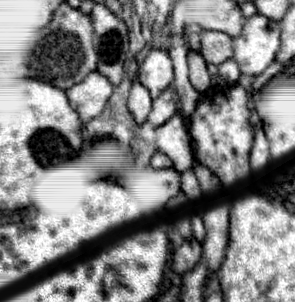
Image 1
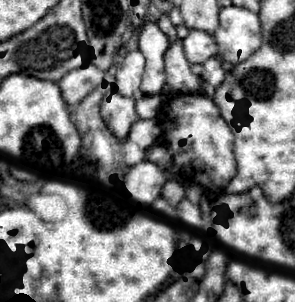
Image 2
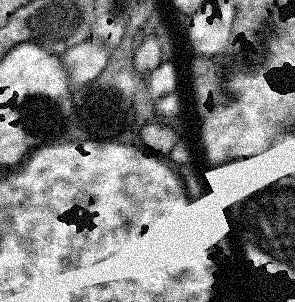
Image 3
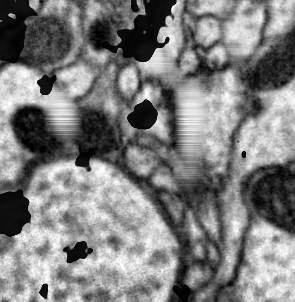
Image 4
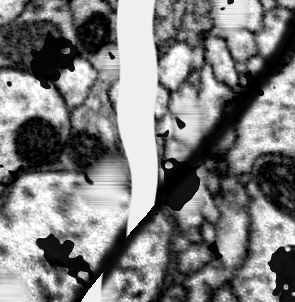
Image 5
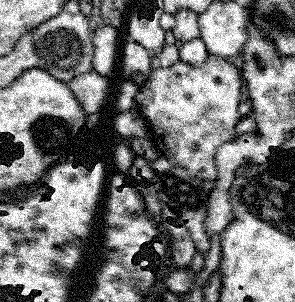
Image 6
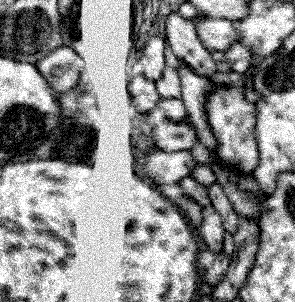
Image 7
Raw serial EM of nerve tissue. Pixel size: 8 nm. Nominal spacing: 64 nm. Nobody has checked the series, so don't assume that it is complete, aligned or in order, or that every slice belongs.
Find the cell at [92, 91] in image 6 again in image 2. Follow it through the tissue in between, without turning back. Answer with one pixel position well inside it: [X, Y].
[80, 83]

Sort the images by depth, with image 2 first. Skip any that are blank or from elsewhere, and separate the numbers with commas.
2, 7, 5, 1, 4, 3, 6

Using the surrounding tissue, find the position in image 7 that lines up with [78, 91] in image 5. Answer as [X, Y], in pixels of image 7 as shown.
[64, 79]

